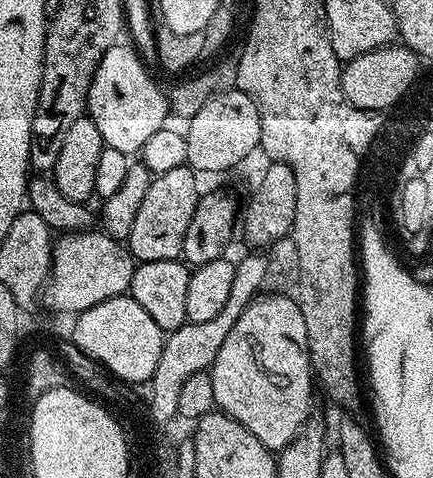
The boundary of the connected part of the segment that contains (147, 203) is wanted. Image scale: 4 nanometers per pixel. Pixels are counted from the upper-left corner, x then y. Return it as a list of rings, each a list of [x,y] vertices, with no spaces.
[[[188,165],[177,166],[167,173],[154,176],[139,205],[138,216],[127,240],[127,249],[136,262],[173,260],[182,256],[183,238],[201,196],[196,178],[196,172]]]

